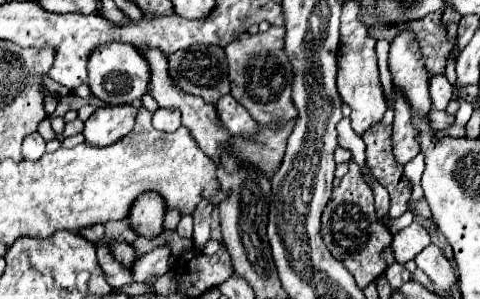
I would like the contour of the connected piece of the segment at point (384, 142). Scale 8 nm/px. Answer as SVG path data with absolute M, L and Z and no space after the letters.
M378 123L378 125L374 125L372 129L368 129L368 131L364 133L364 137L362 137L364 143L366 143L366 159L368 159L366 163L368 163L370 171L372 171L372 175L378 179L378 183L380 183L382 187L386 187L388 193L390 193L390 219L400 217L400 215L406 213L408 209L410 209L414 215L418 215L418 217L432 219L430 209L428 209L428 205L426 205L426 199L418 199L416 203L410 203L414 183L412 183L410 179L406 179L404 167L398 165L398 161L394 161L392 145L390 145L390 133L392 133L392 125L382 125L382 123Z

